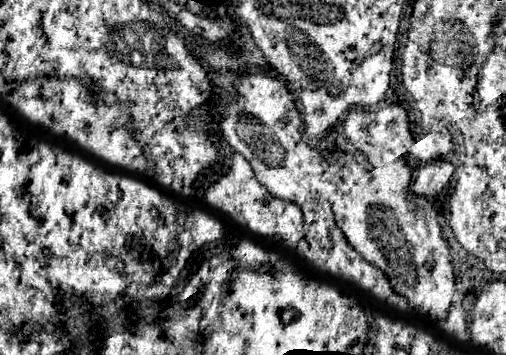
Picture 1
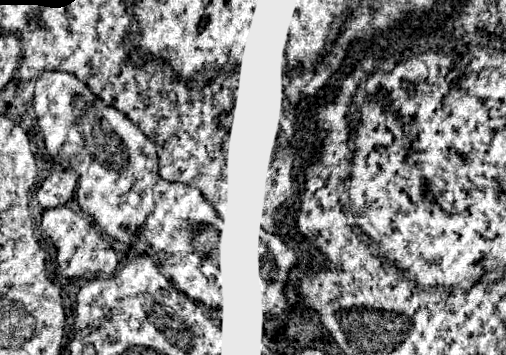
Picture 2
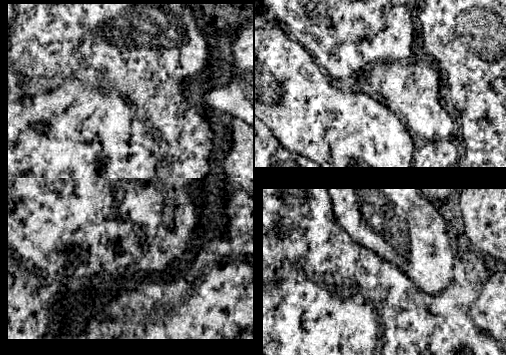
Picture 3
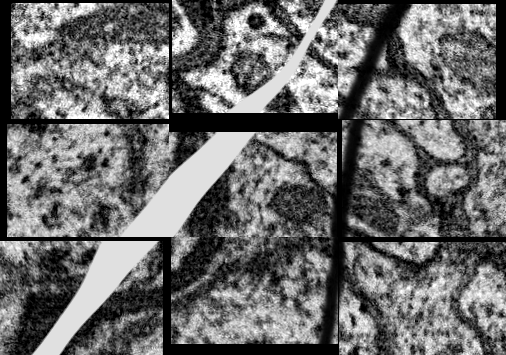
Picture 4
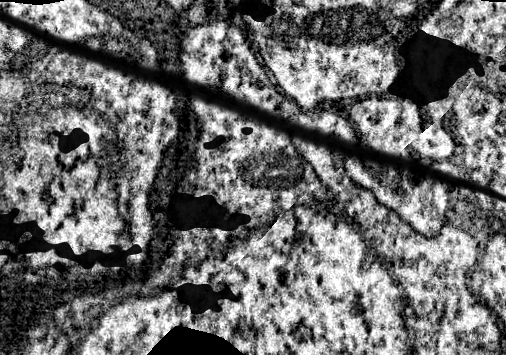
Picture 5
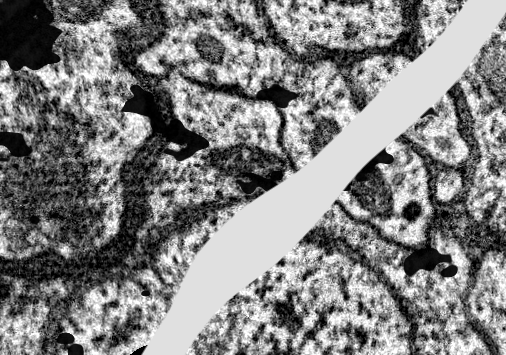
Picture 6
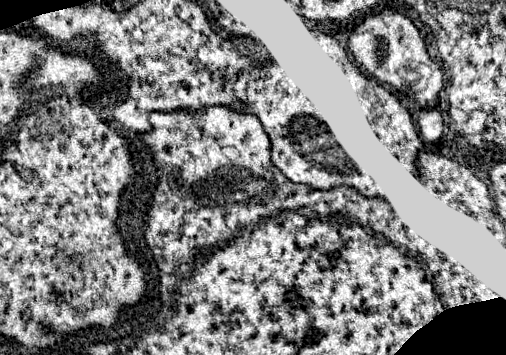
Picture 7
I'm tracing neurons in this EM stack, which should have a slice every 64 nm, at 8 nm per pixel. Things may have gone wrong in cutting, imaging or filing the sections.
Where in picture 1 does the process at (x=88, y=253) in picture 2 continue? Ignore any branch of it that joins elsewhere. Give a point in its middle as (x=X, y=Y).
(x=385, y=136)

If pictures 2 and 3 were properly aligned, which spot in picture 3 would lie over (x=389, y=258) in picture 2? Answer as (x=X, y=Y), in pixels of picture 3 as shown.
(x=134, y=96)

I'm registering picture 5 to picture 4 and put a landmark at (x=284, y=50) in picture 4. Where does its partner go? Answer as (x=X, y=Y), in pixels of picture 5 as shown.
(x=252, y=85)

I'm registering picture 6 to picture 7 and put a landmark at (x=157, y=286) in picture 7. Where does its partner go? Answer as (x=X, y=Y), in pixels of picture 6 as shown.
(x=127, y=222)

